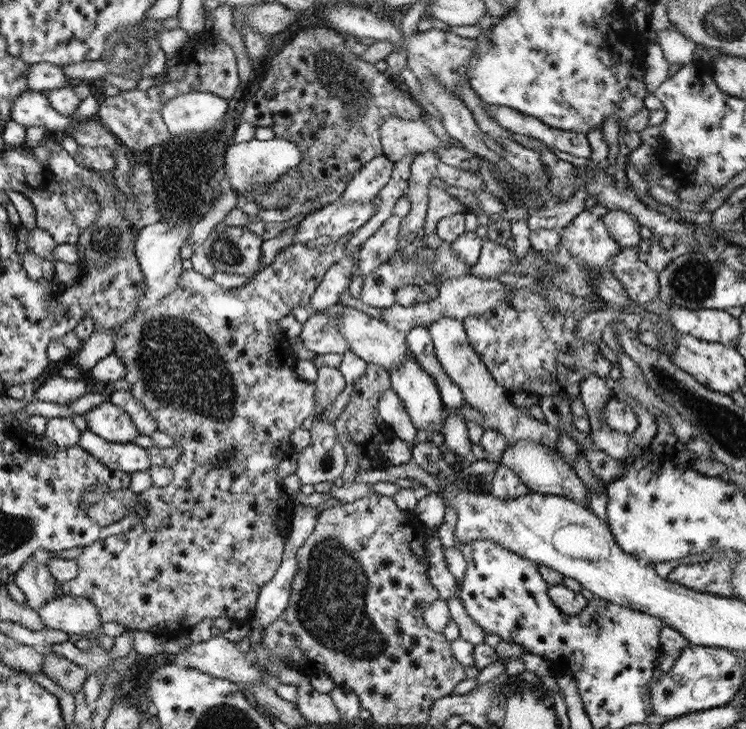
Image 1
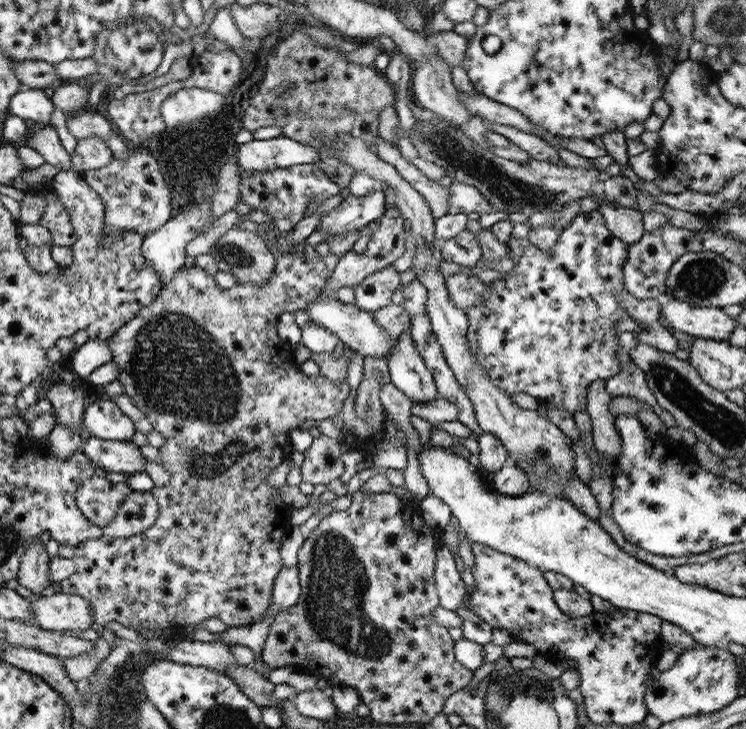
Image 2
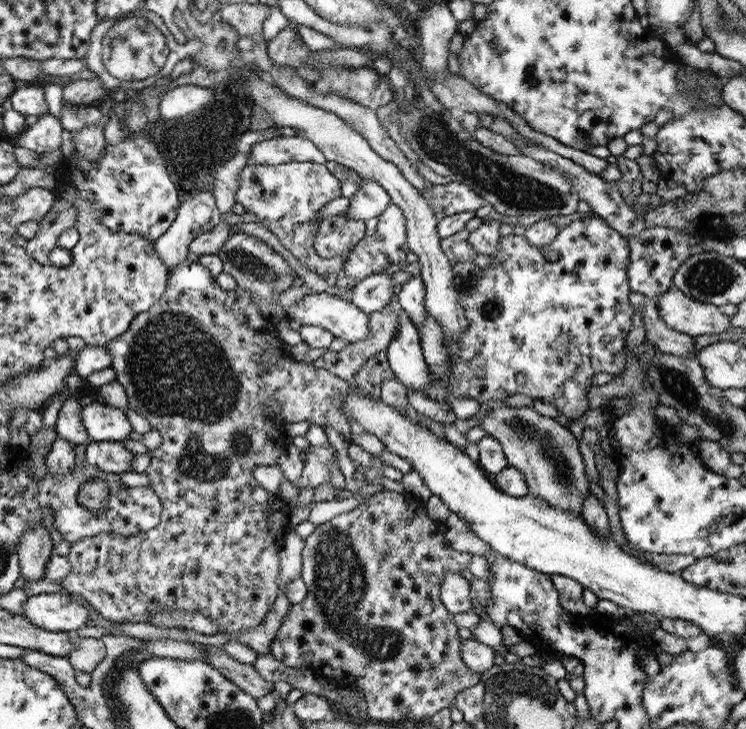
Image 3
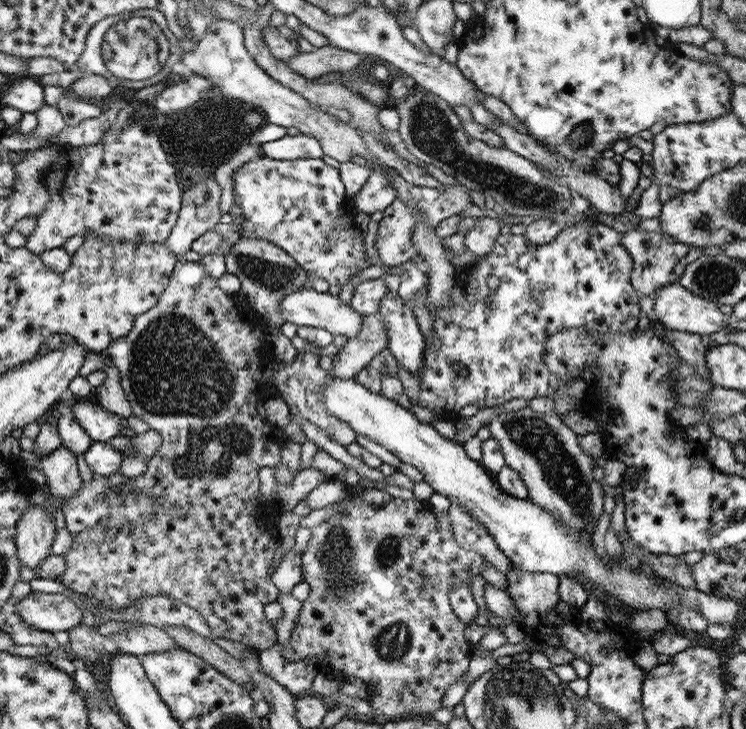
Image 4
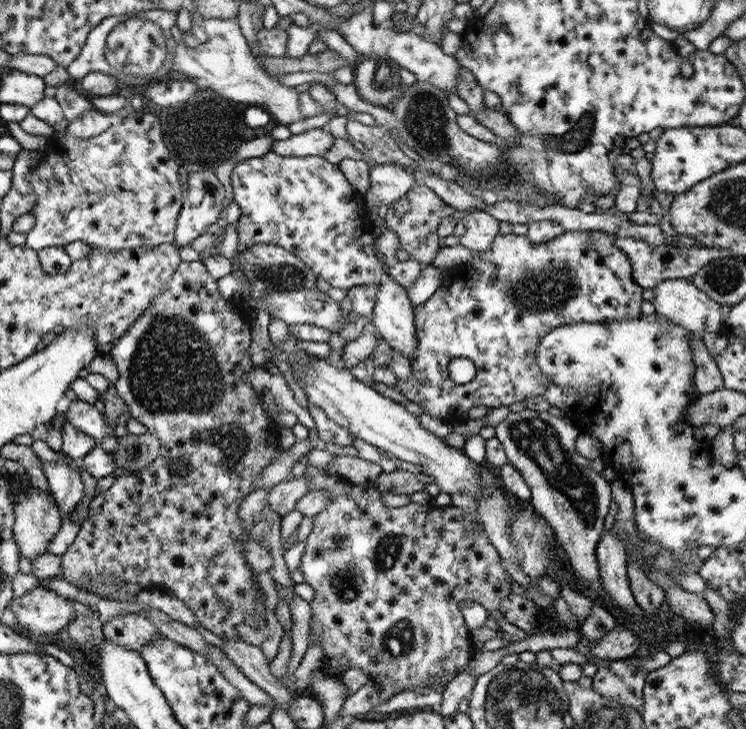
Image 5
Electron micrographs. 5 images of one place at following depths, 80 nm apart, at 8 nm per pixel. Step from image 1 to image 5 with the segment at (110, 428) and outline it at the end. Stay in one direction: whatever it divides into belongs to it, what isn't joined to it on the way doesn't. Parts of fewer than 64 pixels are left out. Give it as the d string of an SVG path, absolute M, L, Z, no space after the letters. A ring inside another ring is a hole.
M82 401L71 402L69 408L58 420L67 421L74 429L97 441L110 431L99 406L94 407Z

